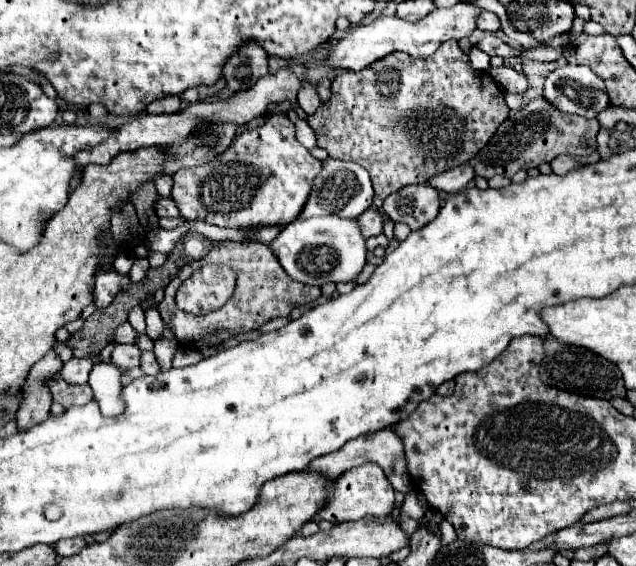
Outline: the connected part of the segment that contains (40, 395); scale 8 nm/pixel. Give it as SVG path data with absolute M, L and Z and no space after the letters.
M50 349L38 363L34 363L28 373L26 385L22 387L22 403L16 413L18 429L28 429L48 417L52 405L48 381L60 373L62 365L64 363L54 349Z

